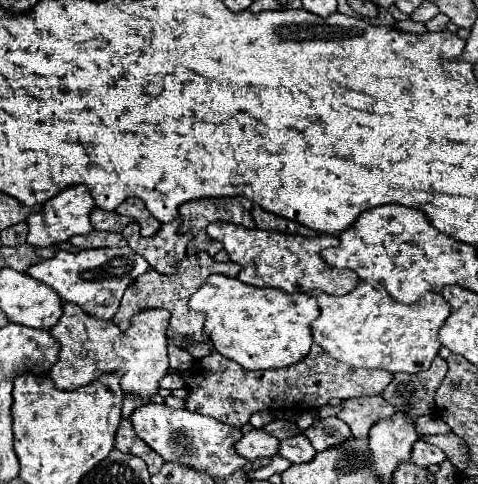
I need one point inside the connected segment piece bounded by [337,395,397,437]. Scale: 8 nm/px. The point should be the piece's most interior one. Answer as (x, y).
(360, 413)

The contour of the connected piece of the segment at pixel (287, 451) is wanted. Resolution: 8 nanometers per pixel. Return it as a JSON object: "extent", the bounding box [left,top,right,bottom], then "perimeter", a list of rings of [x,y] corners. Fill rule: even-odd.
{"extent":[279,435,317,463],"perimeter":[[[293,435],[289,439],[283,439],[279,445],[279,455],[289,459],[291,463],[309,463],[315,457],[315,453],[317,451],[311,447],[305,435]]]}

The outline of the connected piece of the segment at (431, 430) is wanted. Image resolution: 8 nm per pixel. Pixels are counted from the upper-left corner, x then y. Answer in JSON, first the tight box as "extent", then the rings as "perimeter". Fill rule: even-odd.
{"extent":[415,417,449,437],"perimeter":[[[417,417],[415,419],[415,425],[417,425],[417,433],[423,437],[423,435],[435,435],[435,433],[449,433],[447,429],[447,423],[441,421],[439,417]]]}

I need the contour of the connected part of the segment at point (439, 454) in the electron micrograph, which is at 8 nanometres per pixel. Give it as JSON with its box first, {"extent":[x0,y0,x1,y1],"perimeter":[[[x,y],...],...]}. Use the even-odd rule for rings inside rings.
{"extent":[411,439,447,467],"perimeter":[[[421,439],[413,445],[411,461],[413,461],[413,463],[417,463],[419,467],[439,465],[439,463],[443,463],[445,459],[447,459],[447,457],[445,457],[445,453],[443,453],[439,447],[435,447],[435,445],[429,445],[429,443],[421,441]]]}

